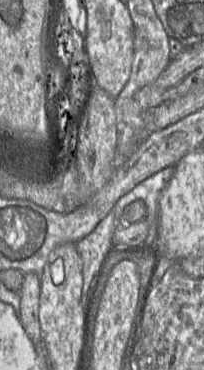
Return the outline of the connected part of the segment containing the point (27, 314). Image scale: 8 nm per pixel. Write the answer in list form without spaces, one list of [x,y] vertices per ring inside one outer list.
[[[24,273],[20,290],[19,318],[29,338],[36,345],[41,344],[39,321],[40,280],[35,273]]]

